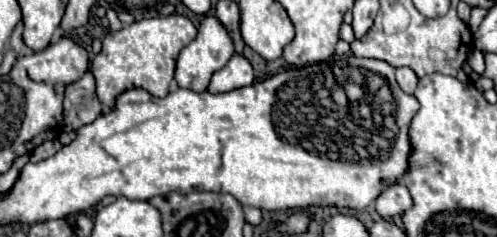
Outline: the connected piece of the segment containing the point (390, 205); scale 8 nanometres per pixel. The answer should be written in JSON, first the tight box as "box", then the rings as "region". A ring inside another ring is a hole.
{"box":[374,184,412,218],"region":[[[392,184],[388,186],[378,200],[374,202],[376,212],[382,218],[394,218],[394,216],[402,216],[406,210],[412,208],[412,196],[408,192],[408,188],[404,184]]]}

